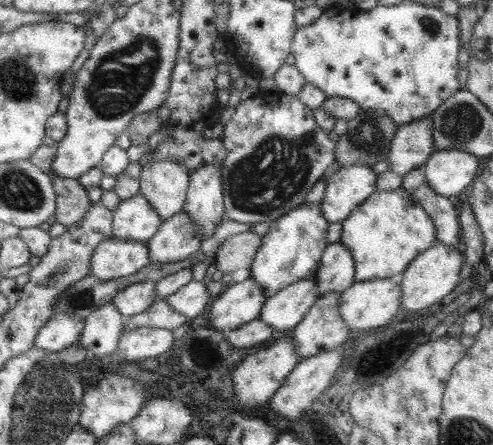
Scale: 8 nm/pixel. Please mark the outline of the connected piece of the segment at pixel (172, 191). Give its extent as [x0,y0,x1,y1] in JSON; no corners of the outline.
[141,161,191,218]

